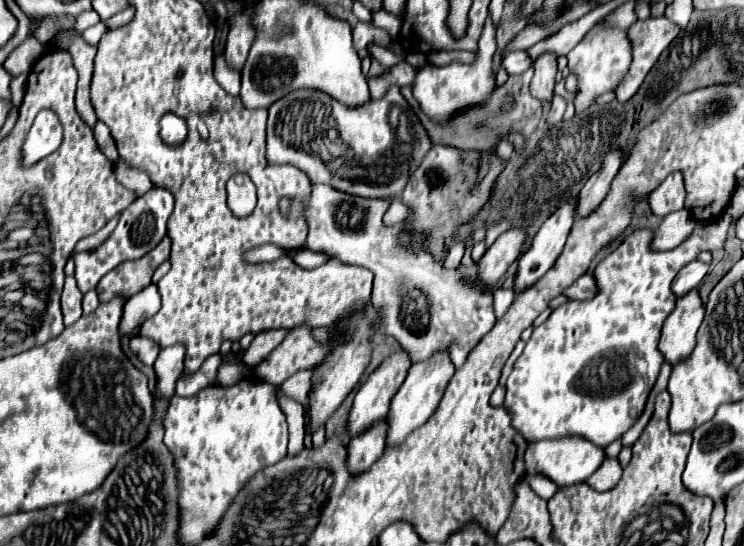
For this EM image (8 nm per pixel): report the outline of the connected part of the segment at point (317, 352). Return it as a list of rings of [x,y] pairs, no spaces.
[[[296,326],[286,336],[286,340],[274,348],[260,366],[254,368],[254,374],[274,386],[282,384],[290,374],[298,370],[308,370],[318,364],[327,355],[328,346],[321,346],[312,340],[308,326]]]

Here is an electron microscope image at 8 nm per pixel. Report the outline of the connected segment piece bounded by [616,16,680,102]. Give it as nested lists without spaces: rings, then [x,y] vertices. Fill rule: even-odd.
[[[664,16],[636,20],[628,28],[628,40],[632,42],[632,64],[628,68],[628,74],[616,88],[616,98],[620,102],[630,100],[638,92],[646,74],[652,70],[652,66],[656,64],[660,54],[670,46],[670,42],[678,36],[678,32],[680,28]]]

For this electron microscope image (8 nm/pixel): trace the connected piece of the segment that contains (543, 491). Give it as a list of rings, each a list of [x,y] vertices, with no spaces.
[[[530,474],[530,476],[526,476],[524,478],[544,500],[548,500],[554,492],[556,492],[556,484],[550,480],[550,478],[546,478],[546,476],[542,476],[542,474]]]

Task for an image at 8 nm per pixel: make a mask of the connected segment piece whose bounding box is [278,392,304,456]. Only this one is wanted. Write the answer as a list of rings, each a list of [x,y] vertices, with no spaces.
[[[278,392],[280,398],[280,408],[284,408],[286,416],[288,416],[288,430],[290,430],[290,444],[288,444],[288,456],[296,456],[304,450],[304,406],[284,398]]]

